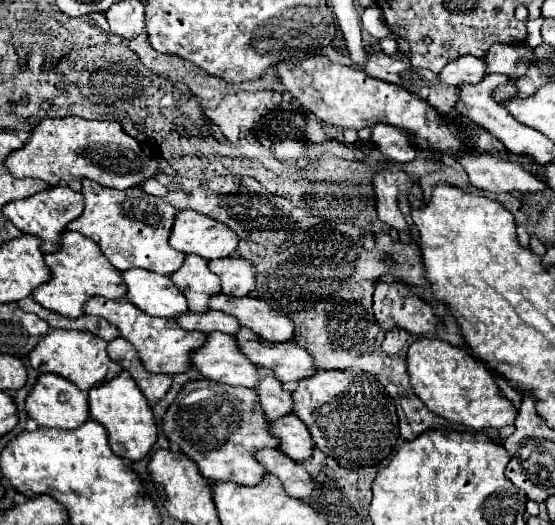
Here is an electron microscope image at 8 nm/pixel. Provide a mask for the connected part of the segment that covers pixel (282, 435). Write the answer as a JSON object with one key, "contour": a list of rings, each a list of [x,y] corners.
{"contour":[[[293,413],[279,417],[269,425],[269,433],[279,437],[279,451],[291,459],[307,459],[313,453],[313,439],[309,429]]]}

